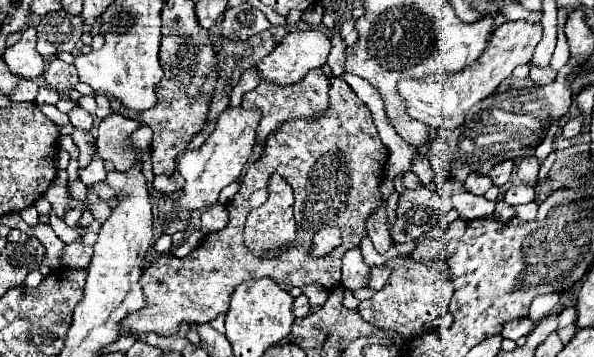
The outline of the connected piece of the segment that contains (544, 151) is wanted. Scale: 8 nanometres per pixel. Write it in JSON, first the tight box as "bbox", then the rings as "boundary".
{"bbox":[535,120,559,163],"boundary":[[[555,120],[553,124],[551,124],[551,128],[549,128],[549,132],[547,132],[547,138],[537,146],[535,149],[535,156],[540,160],[541,163],[555,150],[555,146],[553,146],[553,138],[555,138],[555,132],[557,132],[557,128],[559,128],[559,120]]]}

